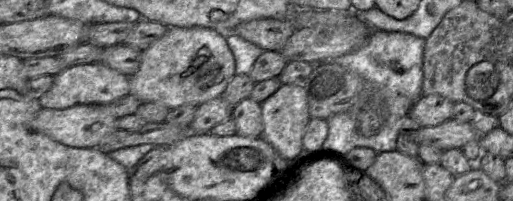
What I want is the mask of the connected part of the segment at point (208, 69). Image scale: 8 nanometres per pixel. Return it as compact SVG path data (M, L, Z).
M171 27L159 40L141 51L140 67L133 76L129 77L130 94L141 103L160 103L169 109L185 104L199 106L221 96L235 74L234 56L228 47L225 36L203 27Z

